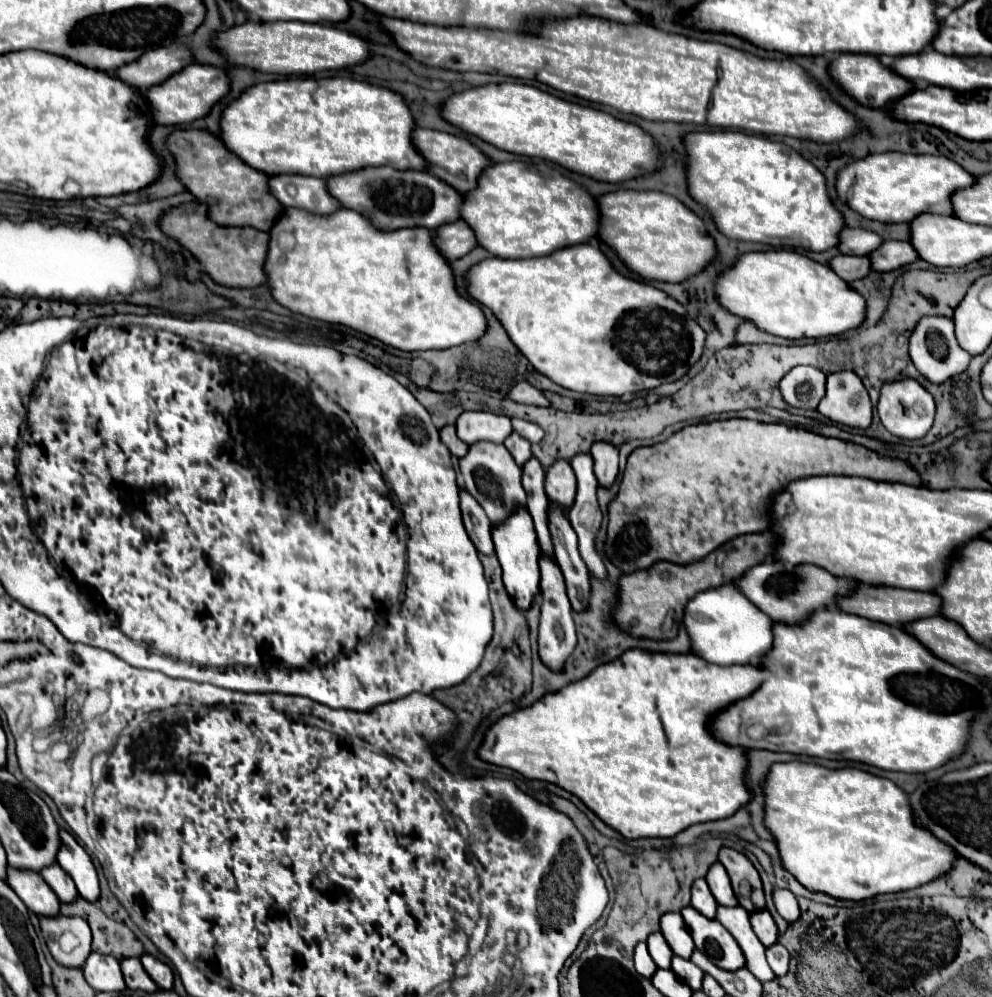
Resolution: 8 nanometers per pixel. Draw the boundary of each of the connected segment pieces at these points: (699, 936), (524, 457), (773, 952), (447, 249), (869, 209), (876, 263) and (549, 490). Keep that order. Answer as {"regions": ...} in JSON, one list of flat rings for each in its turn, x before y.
{"regions":[[[682,908,682,918,690,928,696,950,706,954,718,968,736,970,744,966,744,954,732,934,718,922,702,916,696,908]],[[512,432,506,440,504,440,504,446,508,448,508,452,512,454,512,458,516,460,518,466,524,466,524,462,528,462,532,458,532,452,530,452,530,442,520,438,516,432]],[[772,944,766,948,766,958,776,976,784,976,788,972,788,950,782,944]],[[460,220,436,230,436,246,440,246,440,252,446,254,448,260,456,260,474,250,478,240,474,230,464,220]],[[886,152,886,154,870,154,864,160,858,160,844,170,838,172,836,190,846,204,860,212,864,218,880,220,880,222,912,222,916,216,930,212,930,214,946,214,954,216,952,208,952,194,956,190,964,190,976,184,976,176,966,172,960,164,944,156,916,156,916,154,902,154,902,152]],[[890,240,890,242,884,242,878,250,874,250,870,254,870,260,872,260,872,270,890,272,890,270,898,270,906,264,920,260,920,256,910,242]],[[554,462,546,470,546,496,552,504,568,512,576,498,576,478,568,462]]]}

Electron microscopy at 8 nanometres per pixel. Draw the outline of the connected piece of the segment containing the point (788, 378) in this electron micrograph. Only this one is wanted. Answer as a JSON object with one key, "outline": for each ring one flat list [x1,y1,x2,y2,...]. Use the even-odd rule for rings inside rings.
{"outline":[[796,366,780,380,780,392,786,404,814,410,824,396,826,376,814,366]]}

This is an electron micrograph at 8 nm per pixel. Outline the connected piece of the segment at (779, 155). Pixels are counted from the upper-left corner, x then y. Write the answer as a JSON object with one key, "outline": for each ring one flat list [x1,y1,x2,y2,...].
{"outline":[[730,130,728,132,694,132,694,134,686,134,684,144,686,144,686,150,688,150,688,190,690,190,690,196,710,210,712,220,716,222,718,230,722,234,726,234,730,240,762,242,762,244,770,244,770,246,808,248,808,250,814,250,814,252,824,252,824,250,828,250,828,248,832,248,832,246,836,246,840,242,838,234,842,232,842,228,846,224,844,224,844,216,830,202,830,194,828,194,828,188,826,188,824,174,812,162,808,162,796,150,792,150,790,146,786,146,782,142,772,142,766,136,756,136,756,134,746,134,746,132,730,132]]}

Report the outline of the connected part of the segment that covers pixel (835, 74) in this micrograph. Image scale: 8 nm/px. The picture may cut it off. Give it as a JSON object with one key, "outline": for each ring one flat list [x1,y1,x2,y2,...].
{"outline":[[838,54,830,62,830,74,836,82,840,82,840,86,850,96,854,96,858,102,872,106,872,108,890,106,892,102,900,100,910,90,914,90,914,84,910,80,896,74,890,66,882,64,878,56,872,56,872,54]]}

